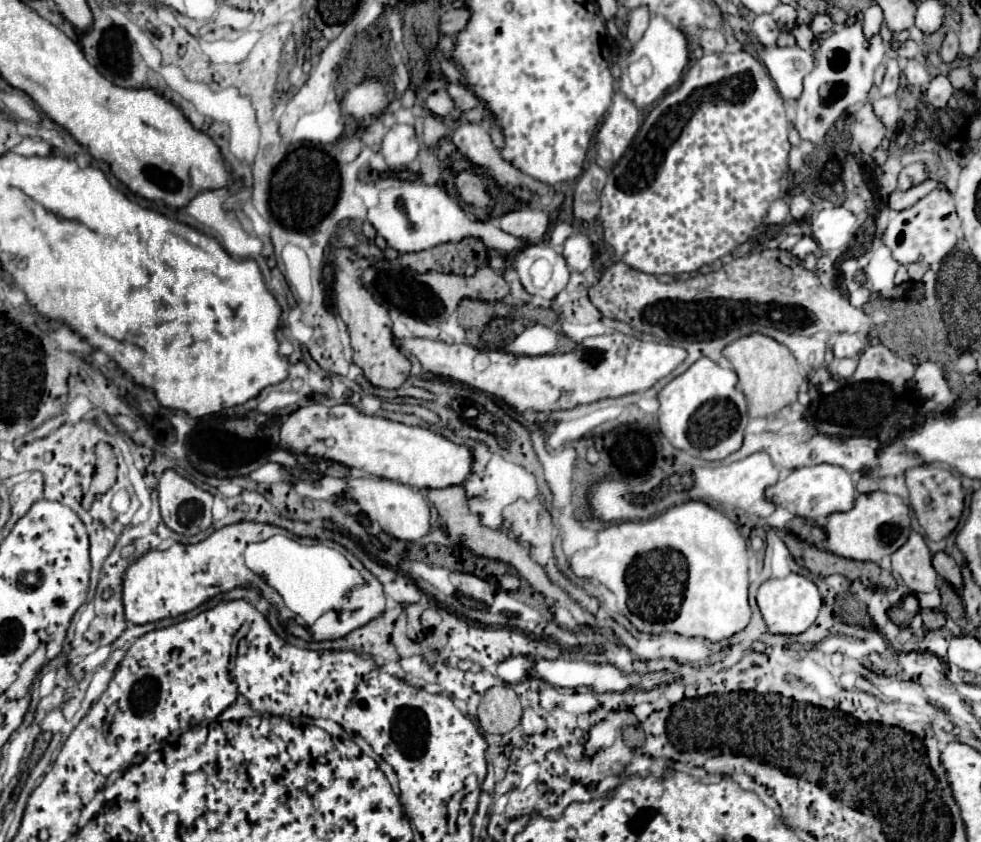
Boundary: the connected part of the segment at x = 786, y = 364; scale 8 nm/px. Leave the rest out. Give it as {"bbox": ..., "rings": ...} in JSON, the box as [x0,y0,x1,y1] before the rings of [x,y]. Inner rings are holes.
{"bbox":[723,331,803,417],"rings":[[[753,331],[751,335],[743,335],[735,339],[733,343],[729,343],[723,349],[723,355],[733,363],[733,369],[739,377],[739,389],[747,397],[747,409],[751,417],[773,415],[781,411],[783,407],[797,401],[797,393],[803,383],[803,375],[799,373],[793,353],[779,341],[759,331]]]}

